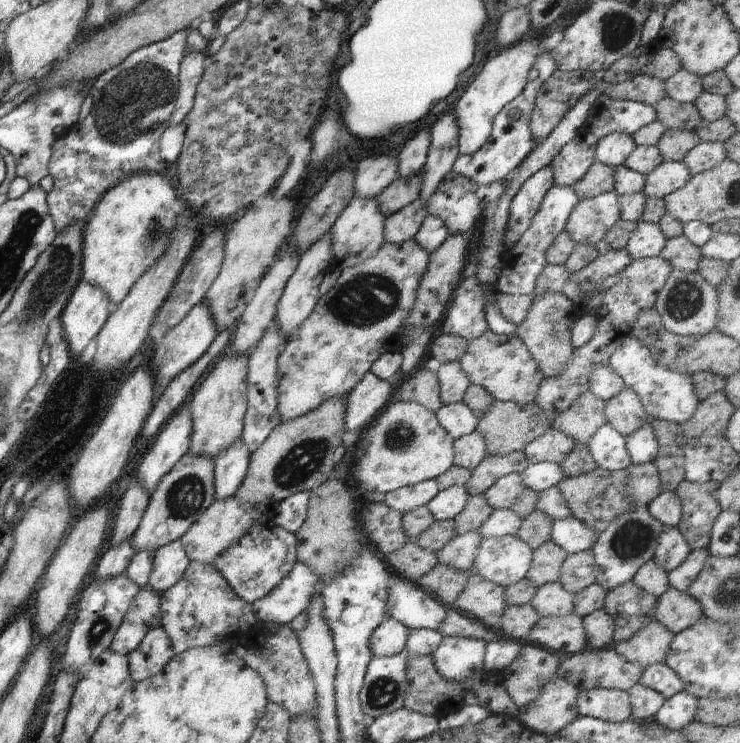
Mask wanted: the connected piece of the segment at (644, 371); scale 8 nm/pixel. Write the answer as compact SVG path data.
M628 335L621 338L619 348L610 356L608 364L620 376L624 385L636 392L650 419L682 424L689 422L696 413L699 401L695 396L690 375L663 368L652 352L636 338Z

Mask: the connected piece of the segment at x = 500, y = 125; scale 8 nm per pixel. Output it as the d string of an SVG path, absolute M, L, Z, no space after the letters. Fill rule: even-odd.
M544 51L541 53L536 58L533 68L529 71L522 93L494 118L493 128L486 144L475 154L459 155L452 171L471 179L478 187L480 185L488 186L495 180L504 179L524 158L527 158L532 152L532 148L536 146L530 129L535 101L544 82L547 82L556 70L556 62L552 59L550 52Z

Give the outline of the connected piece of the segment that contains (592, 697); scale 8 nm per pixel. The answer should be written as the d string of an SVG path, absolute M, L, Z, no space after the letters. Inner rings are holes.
M596 688L580 691L577 701L581 716L608 723L622 723L632 718L629 695L619 689Z

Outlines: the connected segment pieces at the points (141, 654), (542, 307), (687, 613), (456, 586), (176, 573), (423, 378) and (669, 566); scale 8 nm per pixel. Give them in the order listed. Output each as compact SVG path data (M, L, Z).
M150 628L140 646L127 656L130 678L133 681L148 680L148 677L162 672L162 668L174 654L164 628Z
M563 293L534 295L527 318L517 326L515 336L528 348L545 378L559 376L564 371L565 365L570 363L570 358L575 350L571 342L571 333L580 314Z
M672 586L657 598L655 610L656 621L674 634L692 627L702 616L699 602Z
M438 563L431 572L428 572L428 575L422 576L416 582L426 593L439 600L442 605L453 607L466 588L471 575L468 571L456 571Z
M180 541L162 546L153 558L152 574L148 578L147 587L159 593L166 592L184 576L190 561Z
M424 365L404 382L398 383L391 396L396 401L416 402L434 414L443 406L437 374Z
M666 527L657 541L653 562L666 573L679 568L691 554L691 548L677 527Z

